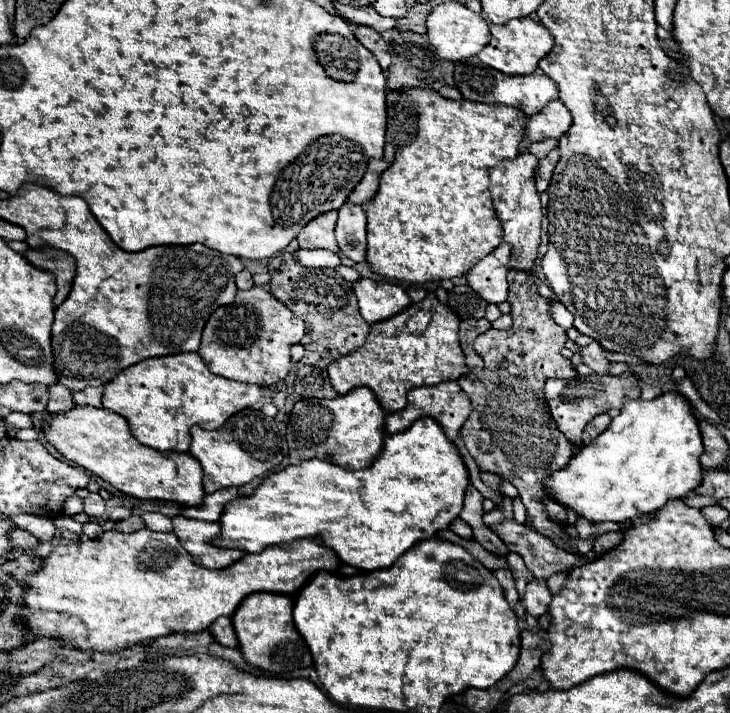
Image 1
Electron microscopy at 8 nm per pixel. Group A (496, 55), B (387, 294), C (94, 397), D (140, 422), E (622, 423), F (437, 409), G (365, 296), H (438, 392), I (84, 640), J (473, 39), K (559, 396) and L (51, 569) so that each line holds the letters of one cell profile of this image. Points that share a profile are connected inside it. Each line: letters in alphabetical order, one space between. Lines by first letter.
A
B G
C
D
E
F H
I L
J
K

